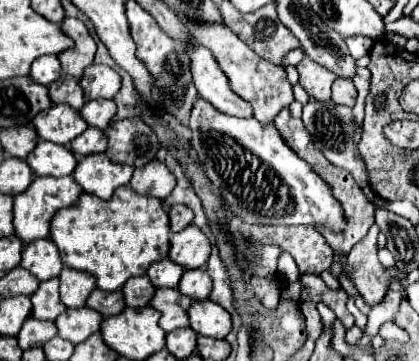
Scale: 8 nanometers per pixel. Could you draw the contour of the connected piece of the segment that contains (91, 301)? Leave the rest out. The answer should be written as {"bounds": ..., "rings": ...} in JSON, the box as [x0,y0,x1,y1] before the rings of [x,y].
{"bounds":[86,288,126,318],"rings":[[[98,288],[90,294],[86,306],[98,310],[104,318],[114,316],[114,314],[118,314],[118,312],[122,312],[126,308],[124,294],[120,290],[118,292],[104,292],[104,290],[98,290]]]}

